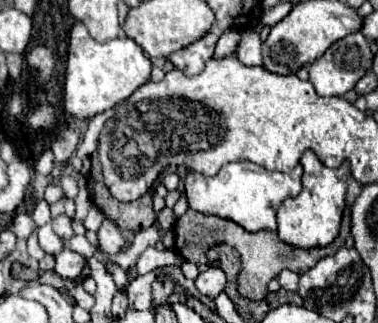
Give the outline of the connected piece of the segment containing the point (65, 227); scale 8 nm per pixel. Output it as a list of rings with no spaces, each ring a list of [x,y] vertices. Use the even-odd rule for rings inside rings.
[[[58,215],[56,221],[54,221],[54,225],[56,225],[56,233],[58,233],[62,239],[70,239],[70,237],[74,235],[74,231],[72,231],[72,221],[70,221],[66,215]]]

